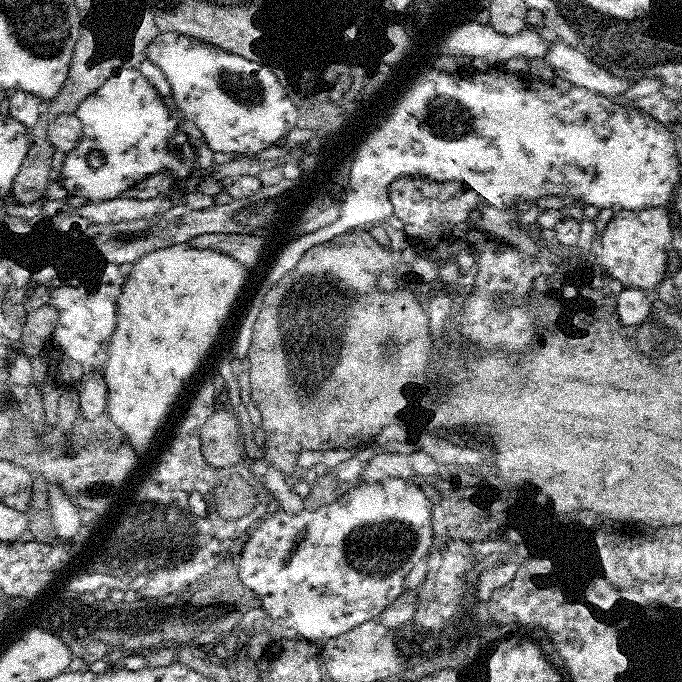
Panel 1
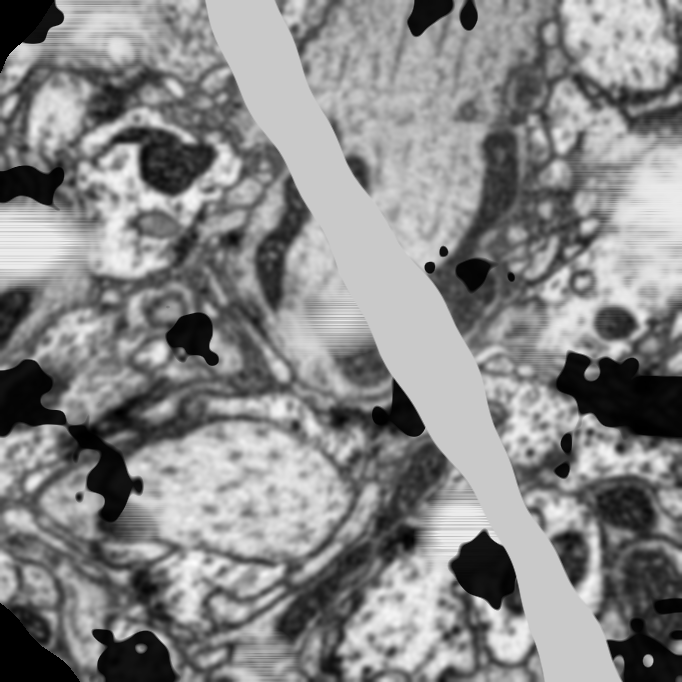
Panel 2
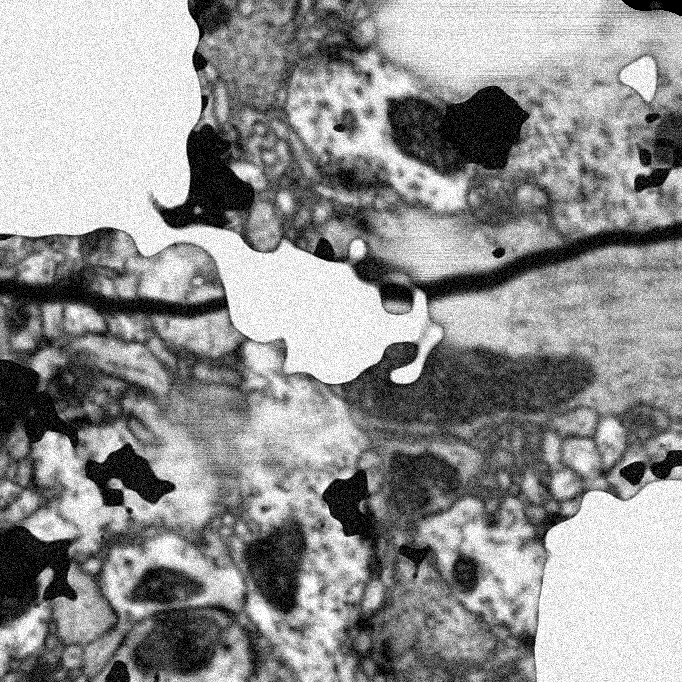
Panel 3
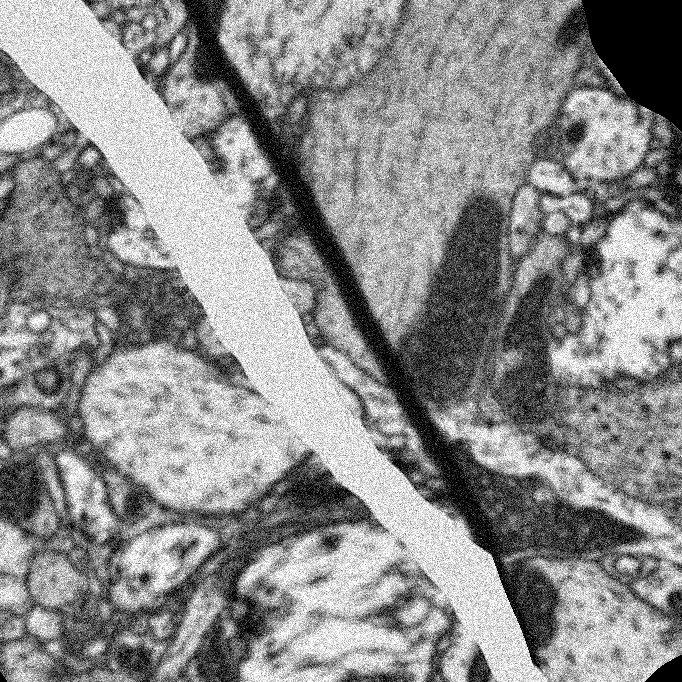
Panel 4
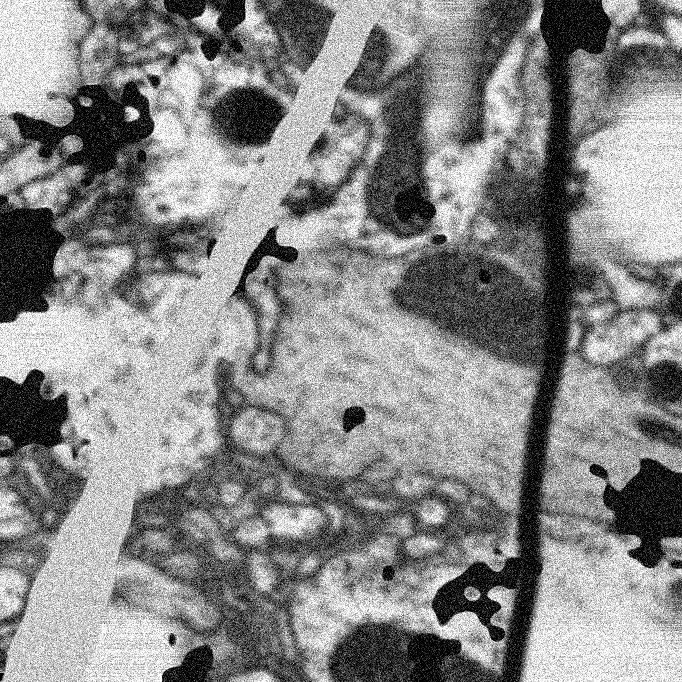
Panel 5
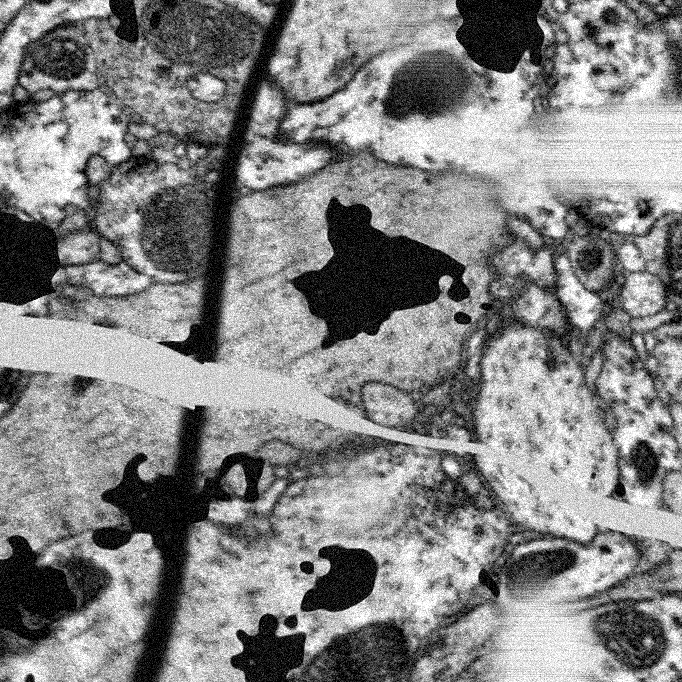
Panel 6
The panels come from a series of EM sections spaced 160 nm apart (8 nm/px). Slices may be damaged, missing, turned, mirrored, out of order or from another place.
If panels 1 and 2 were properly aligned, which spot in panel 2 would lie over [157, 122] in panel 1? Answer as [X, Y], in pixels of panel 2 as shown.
[443, 611]

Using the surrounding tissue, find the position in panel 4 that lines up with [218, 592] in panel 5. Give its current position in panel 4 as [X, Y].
[78, 225]

